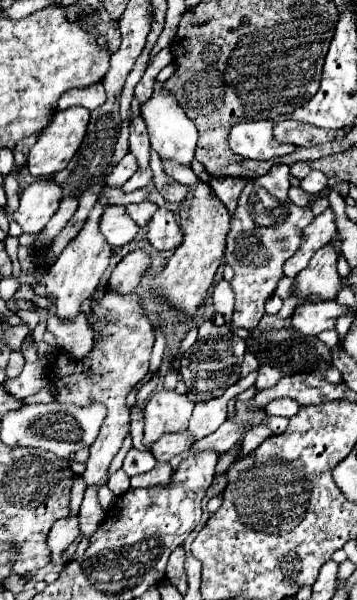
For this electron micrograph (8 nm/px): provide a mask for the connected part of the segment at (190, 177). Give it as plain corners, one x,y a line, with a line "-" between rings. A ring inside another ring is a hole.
163,162
163,166
165,166
165,170
167,170
167,174
169,176
173,176
177,182
181,182
181,184
187,184
187,186
193,186
193,184
199,184
199,182
203,182
193,170
189,170
187,166
173,166
173,164
167,164
167,162

